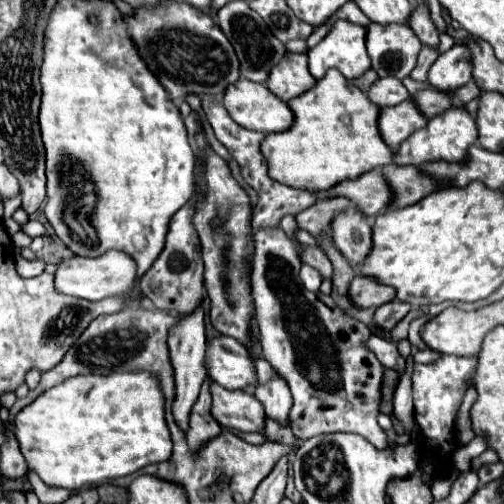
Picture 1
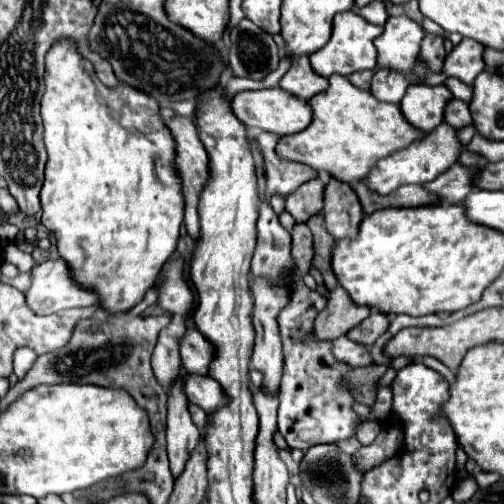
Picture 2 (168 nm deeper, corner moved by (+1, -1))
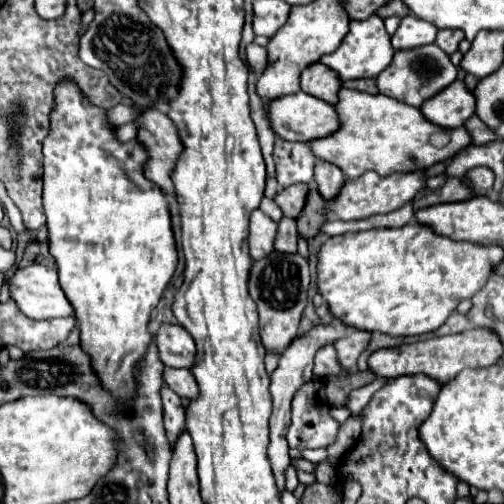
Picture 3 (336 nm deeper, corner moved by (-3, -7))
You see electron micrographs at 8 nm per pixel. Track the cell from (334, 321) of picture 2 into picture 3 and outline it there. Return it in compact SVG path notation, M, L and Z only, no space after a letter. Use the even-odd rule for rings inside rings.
M331 320L331 324L319 324L315 326L311 332L307 332L305 336L301 338L295 338L289 348L285 348L281 360L279 360L279 366L277 370L271 374L271 396L273 396L273 414L271 414L271 424L269 424L269 430L271 430L271 442L269 442L269 462L271 462L271 468L273 468L273 474L275 474L275 480L277 480L277 488L279 492L285 490L285 468L291 464L291 458L289 458L289 446L287 446L287 440L285 440L285 434L287 434L287 428L289 428L289 420L291 420L291 400L293 396L297 394L297 390L301 388L301 384L307 384L313 376L313 358L315 358L315 352L323 346L323 344L333 344L335 340L343 338L347 334L347 326L343 322L337 322L337 320Z

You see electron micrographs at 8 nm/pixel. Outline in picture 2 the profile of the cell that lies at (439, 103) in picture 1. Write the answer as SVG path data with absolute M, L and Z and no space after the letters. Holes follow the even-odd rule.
M451 100L449 106L445 106L445 122L451 124L453 128L463 128L467 124L471 124L471 114L469 114L469 106L463 100Z

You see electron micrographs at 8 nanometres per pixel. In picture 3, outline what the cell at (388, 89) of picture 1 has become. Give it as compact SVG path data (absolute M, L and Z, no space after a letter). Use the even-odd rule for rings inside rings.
M425 44L421 48L411 48L409 52L395 52L393 62L377 76L377 88L381 94L401 100L409 106L421 106L431 96L439 94L457 78L457 68L451 64L449 54L445 54L437 44Z

